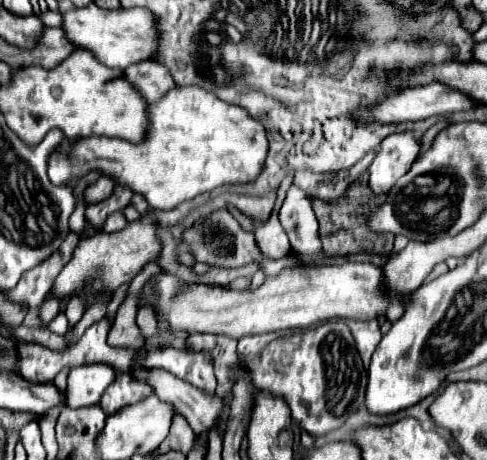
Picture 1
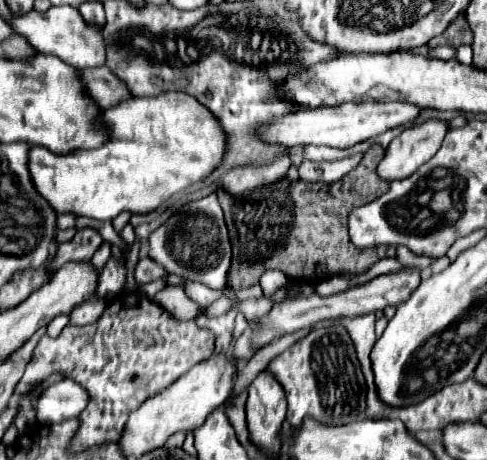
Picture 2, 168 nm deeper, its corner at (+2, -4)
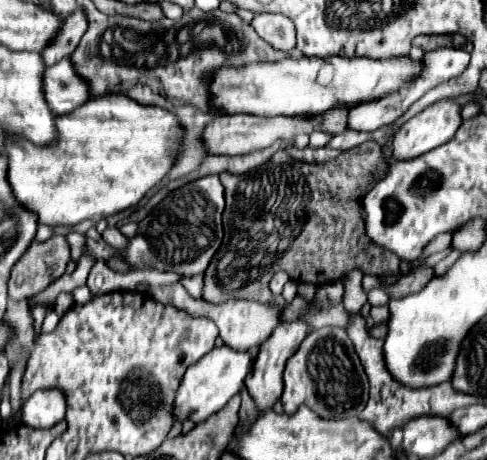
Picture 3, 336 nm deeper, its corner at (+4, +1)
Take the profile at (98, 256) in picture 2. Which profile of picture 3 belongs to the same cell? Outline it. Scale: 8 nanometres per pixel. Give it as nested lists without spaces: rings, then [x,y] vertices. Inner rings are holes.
[[[102,260],[94,264],[88,276],[88,288],[94,296],[102,292],[134,292],[138,284],[174,284],[180,276],[174,272],[161,272],[155,269],[144,268],[128,273],[110,270]]]

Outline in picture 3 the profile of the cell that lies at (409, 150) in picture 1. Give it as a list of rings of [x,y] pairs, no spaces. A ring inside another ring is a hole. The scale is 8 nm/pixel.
[[[440,100],[410,118],[392,140],[392,160],[410,160],[450,142],[462,124],[460,110],[456,102]]]

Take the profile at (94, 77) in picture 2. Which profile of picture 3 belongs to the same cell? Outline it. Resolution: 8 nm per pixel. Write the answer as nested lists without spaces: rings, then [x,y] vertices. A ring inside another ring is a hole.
[[[70,58],[60,60],[44,74],[44,98],[56,116],[70,112],[90,100],[88,86],[78,80],[78,76],[74,76]]]

